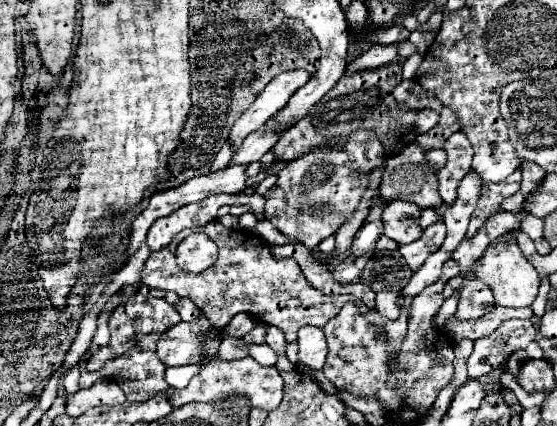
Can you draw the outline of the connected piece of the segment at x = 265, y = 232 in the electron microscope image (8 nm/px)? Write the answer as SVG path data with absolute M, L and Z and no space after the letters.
M267 219L257 223L255 233L257 233L261 239L265 239L269 245L287 245L287 243L297 243L297 239L293 239L293 237L285 237L283 233L279 233L279 231L277 231Z

